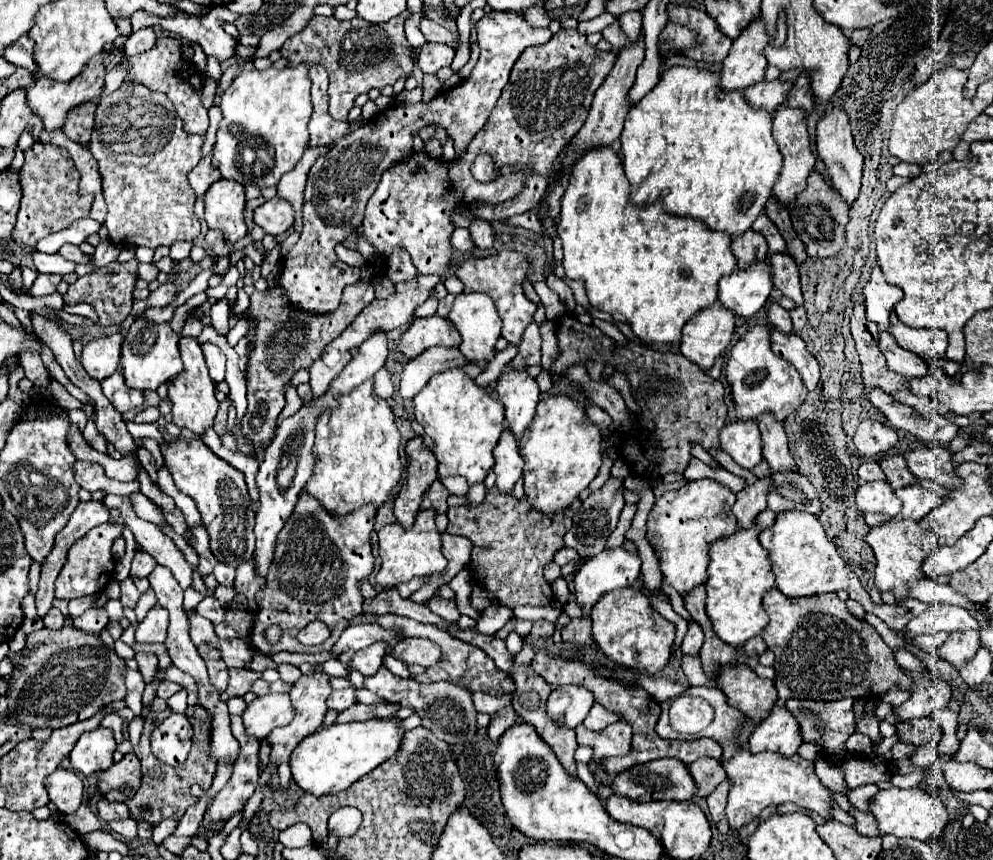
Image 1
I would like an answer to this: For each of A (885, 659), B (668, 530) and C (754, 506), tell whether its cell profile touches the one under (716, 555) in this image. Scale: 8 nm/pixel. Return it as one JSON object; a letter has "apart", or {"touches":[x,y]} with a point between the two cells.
{"A":{"touches":[764,609]},"B":{"touches":[708,552]},"C":{"touches":[748,527]}}

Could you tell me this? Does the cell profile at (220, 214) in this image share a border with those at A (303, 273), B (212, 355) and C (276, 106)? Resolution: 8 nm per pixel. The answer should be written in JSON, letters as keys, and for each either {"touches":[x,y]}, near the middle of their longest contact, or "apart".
{"A":"apart","B":"apart","C":{"touches":[233,180]}}

